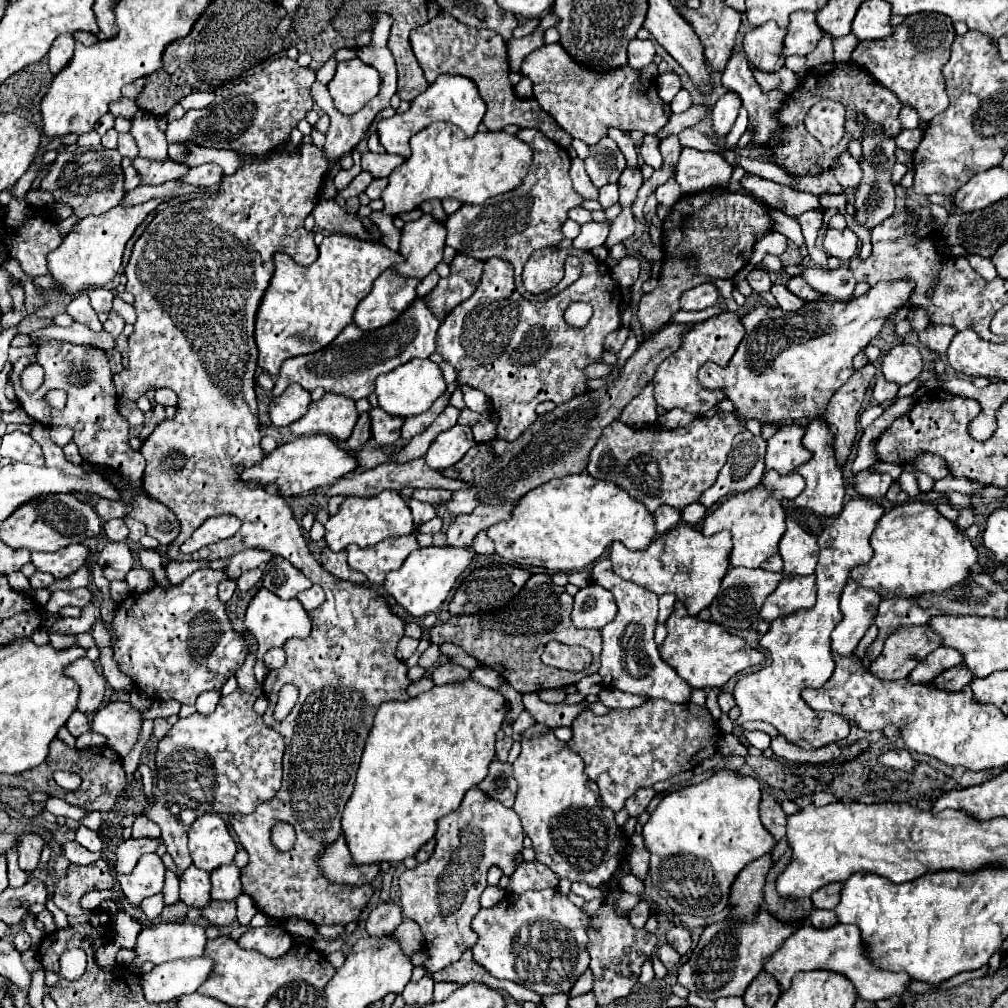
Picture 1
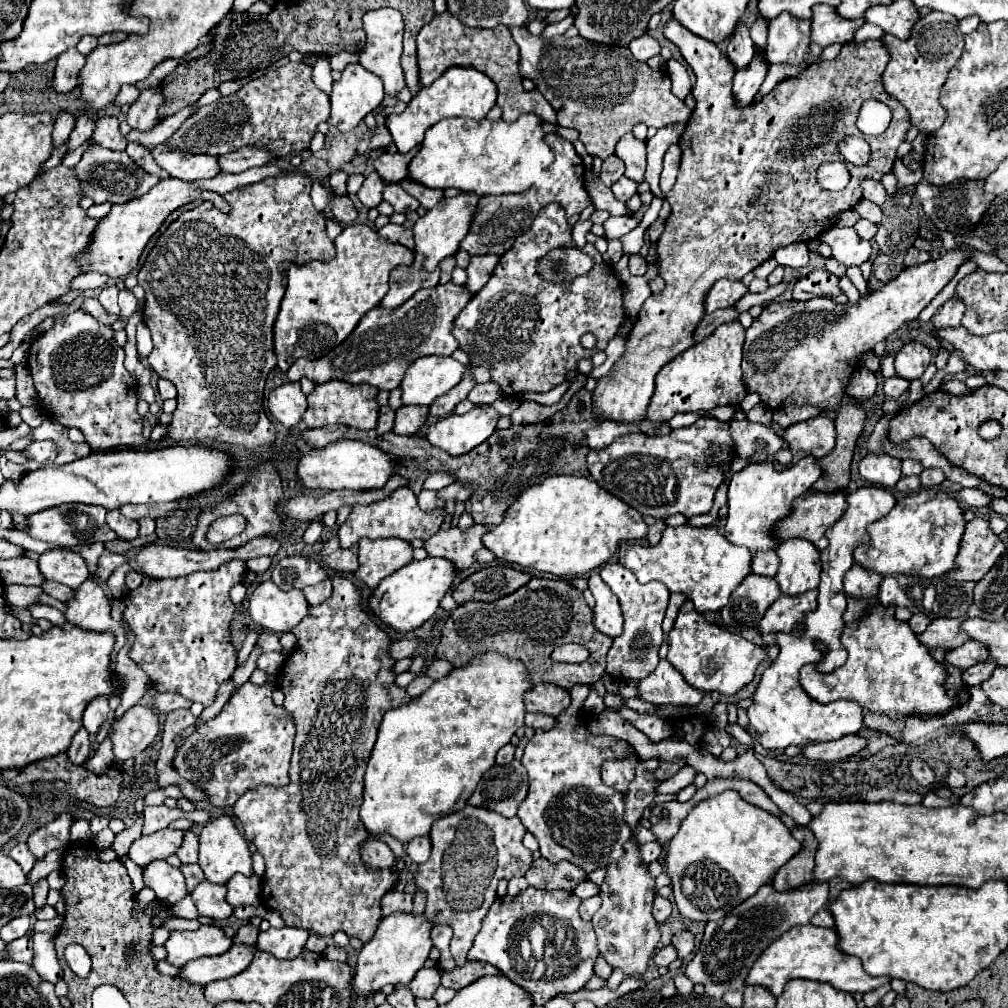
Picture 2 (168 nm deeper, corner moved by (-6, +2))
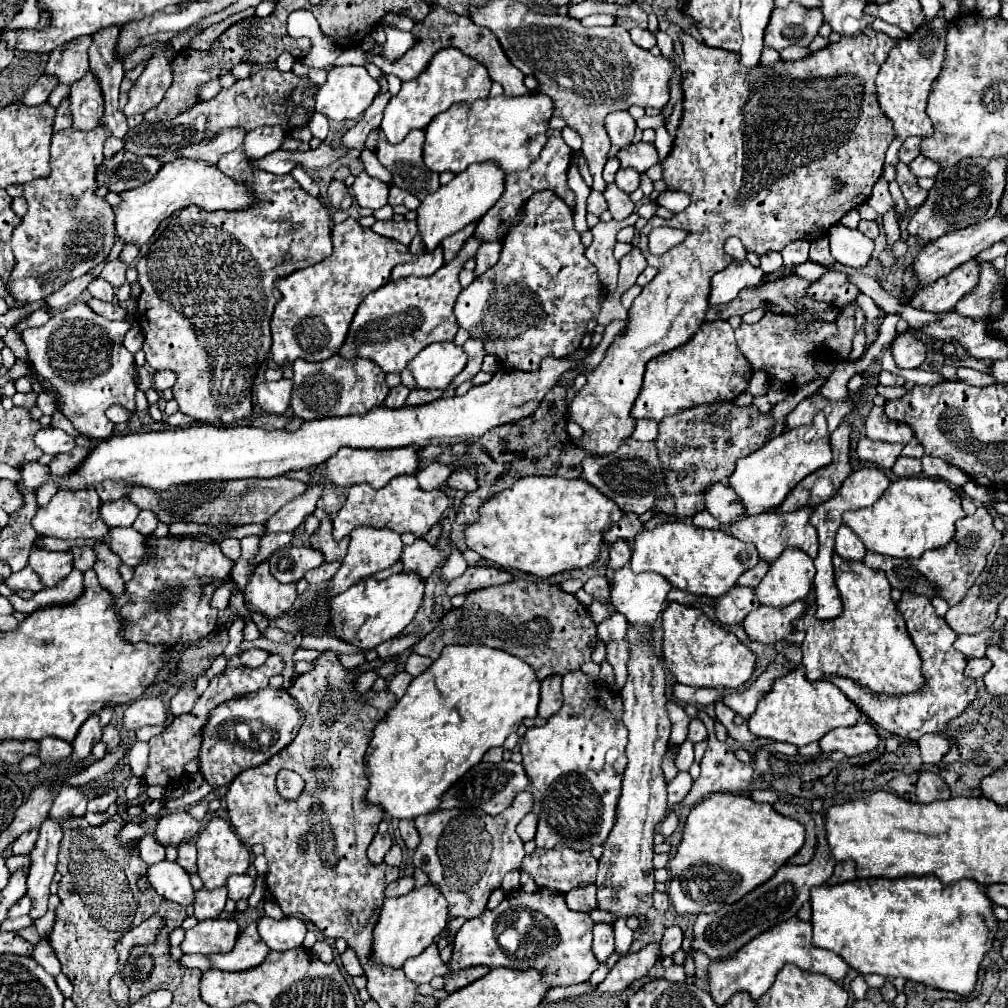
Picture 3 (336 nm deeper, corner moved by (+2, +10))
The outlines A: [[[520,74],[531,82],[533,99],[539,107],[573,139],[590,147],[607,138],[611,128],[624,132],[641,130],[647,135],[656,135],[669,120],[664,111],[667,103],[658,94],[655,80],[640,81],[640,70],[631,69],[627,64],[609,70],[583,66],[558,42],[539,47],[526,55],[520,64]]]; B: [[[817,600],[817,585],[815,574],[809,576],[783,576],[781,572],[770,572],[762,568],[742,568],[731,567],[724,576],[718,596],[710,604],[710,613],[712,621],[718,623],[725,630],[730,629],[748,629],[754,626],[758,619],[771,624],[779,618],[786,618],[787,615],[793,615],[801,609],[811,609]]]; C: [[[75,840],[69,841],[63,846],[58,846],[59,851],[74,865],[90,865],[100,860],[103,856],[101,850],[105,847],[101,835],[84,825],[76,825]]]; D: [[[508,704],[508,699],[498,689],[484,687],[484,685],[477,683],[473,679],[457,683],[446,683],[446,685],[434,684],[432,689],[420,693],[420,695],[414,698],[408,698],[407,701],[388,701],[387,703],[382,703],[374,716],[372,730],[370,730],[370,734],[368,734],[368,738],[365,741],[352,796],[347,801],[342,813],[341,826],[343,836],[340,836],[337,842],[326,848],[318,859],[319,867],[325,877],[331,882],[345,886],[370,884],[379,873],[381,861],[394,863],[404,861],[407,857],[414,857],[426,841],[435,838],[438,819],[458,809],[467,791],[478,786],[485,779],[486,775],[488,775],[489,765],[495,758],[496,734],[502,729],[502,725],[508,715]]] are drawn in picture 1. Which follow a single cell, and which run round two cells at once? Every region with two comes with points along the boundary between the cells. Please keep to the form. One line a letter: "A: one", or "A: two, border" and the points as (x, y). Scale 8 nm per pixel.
A: one
B: two, border (783, 576), (761, 604), (758, 614), (759, 618)
C: two, border (75, 840), (90, 851), (100, 851)
D: two, border (342, 836), (345, 838), (347, 849), (357, 864), (379, 864)

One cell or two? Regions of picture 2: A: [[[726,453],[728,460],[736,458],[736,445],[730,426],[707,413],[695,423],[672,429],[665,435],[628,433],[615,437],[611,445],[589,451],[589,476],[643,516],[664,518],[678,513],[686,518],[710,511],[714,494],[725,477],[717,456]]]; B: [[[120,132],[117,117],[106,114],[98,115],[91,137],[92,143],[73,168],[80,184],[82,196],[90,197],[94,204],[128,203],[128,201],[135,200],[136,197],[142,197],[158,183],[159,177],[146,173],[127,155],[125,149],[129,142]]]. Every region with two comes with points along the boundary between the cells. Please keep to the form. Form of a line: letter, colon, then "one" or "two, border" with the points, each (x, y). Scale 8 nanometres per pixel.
A: one
B: two, border (92, 142), (95, 141), (112, 150), (124, 150)

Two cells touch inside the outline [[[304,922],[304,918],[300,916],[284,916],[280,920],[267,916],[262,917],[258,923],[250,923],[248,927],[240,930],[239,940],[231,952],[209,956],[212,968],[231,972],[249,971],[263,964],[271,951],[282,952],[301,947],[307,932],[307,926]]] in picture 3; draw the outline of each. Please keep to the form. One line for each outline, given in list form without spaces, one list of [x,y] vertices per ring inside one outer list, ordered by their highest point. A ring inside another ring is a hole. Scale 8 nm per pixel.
[[[291,916],[276,920],[262,917],[257,923],[258,934],[271,951],[289,951],[301,947],[307,932],[303,917]]]
[[[257,923],[240,930],[239,940],[229,953],[209,956],[212,968],[221,971],[249,971],[263,964],[271,950],[258,934]]]

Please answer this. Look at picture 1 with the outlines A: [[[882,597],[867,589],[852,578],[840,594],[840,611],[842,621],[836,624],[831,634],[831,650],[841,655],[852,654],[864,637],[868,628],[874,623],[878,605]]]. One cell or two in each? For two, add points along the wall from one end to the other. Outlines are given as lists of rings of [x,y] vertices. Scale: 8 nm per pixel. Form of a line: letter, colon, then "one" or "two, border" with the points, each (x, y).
A: one

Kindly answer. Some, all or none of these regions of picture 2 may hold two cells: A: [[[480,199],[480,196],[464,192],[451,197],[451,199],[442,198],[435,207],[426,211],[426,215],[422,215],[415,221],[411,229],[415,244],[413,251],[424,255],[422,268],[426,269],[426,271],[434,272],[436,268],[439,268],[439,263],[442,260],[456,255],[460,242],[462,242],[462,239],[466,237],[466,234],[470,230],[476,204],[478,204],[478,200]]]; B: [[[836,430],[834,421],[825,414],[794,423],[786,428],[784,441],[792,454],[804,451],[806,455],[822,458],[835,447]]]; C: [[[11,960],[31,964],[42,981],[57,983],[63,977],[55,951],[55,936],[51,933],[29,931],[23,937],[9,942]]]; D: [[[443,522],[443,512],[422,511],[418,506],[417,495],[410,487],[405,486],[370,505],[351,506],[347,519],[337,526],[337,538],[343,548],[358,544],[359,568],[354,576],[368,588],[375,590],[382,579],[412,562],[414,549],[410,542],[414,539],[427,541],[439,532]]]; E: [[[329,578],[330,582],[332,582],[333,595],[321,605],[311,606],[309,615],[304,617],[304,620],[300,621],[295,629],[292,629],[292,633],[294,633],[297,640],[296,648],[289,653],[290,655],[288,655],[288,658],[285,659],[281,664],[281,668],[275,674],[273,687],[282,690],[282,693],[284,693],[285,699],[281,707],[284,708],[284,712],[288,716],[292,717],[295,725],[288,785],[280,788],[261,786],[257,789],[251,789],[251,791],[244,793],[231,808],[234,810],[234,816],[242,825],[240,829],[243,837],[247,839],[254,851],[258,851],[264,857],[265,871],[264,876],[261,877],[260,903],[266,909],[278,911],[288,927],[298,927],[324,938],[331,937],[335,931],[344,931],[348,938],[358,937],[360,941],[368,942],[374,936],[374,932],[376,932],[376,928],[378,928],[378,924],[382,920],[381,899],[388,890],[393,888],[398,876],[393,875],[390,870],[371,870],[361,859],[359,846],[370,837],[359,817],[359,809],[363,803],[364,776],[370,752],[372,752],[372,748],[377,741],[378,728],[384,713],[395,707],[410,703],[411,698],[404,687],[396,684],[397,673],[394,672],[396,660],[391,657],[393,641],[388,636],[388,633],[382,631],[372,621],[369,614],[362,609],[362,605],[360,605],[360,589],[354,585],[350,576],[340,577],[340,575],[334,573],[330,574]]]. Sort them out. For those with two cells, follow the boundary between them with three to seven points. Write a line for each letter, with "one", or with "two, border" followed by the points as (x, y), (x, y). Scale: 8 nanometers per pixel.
A: one
B: one
C: two, border (32, 932), (32, 948), (31, 963)
D: two, border (409, 542), (397, 537), (375, 539), (364, 537), (356, 543)
E: one

